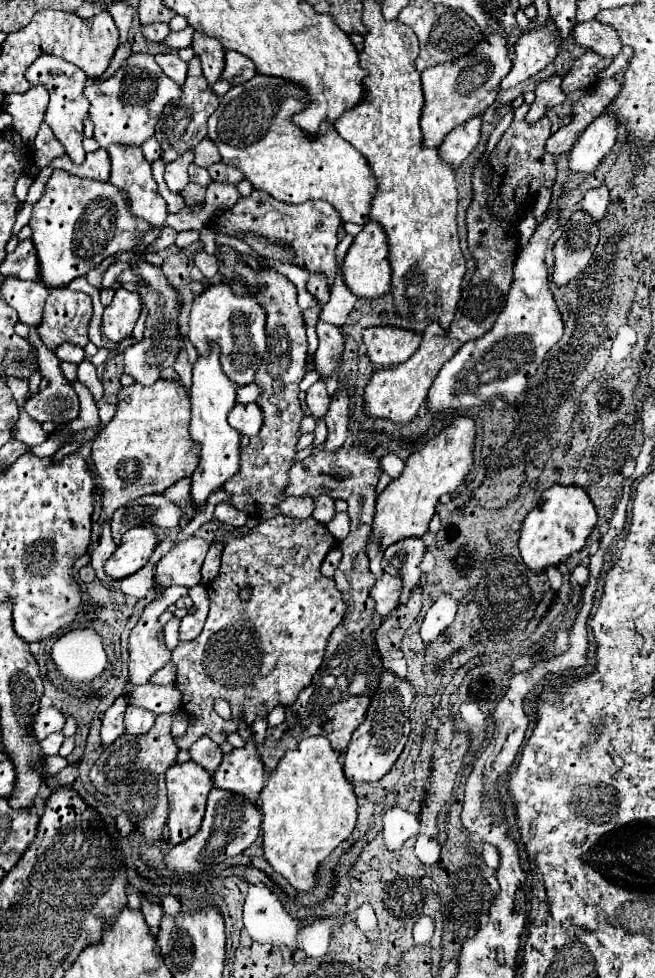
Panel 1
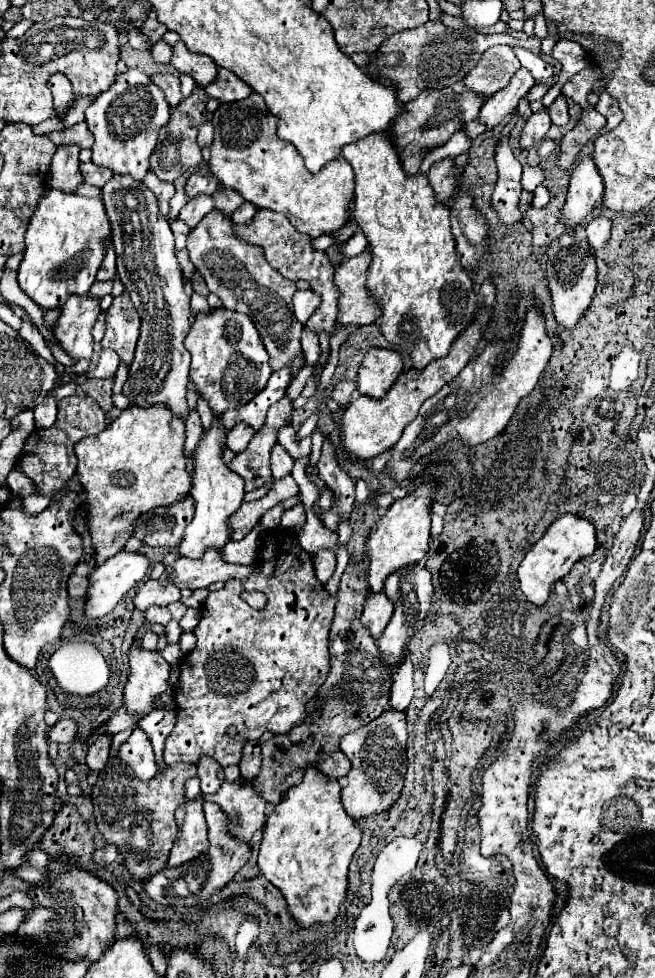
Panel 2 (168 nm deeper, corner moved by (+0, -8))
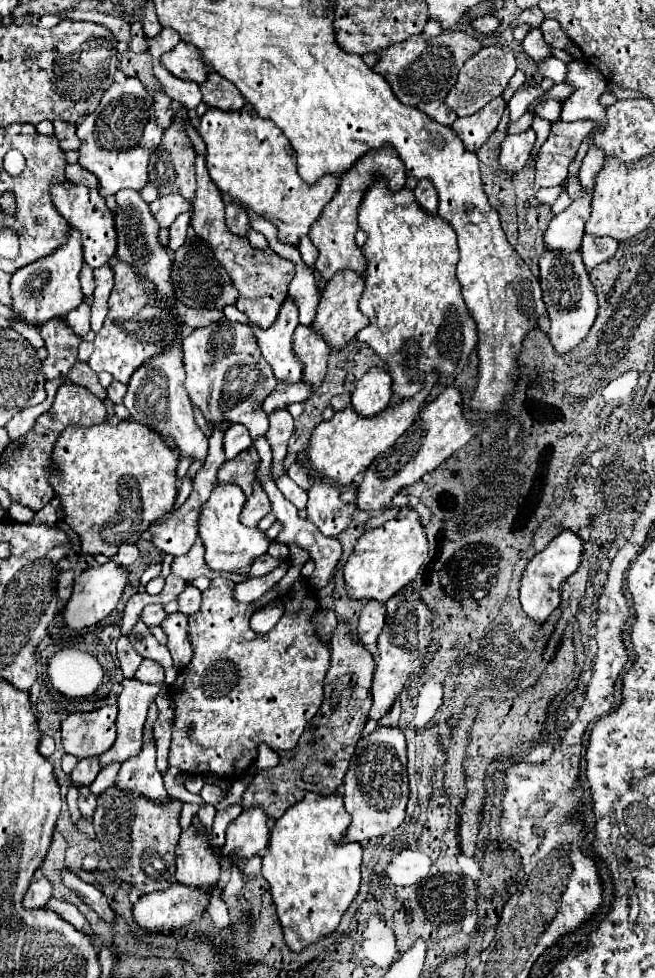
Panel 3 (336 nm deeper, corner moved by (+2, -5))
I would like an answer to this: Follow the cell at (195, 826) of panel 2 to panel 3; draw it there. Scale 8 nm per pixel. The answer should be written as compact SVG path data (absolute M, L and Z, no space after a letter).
M193 827L185 829L181 833L181 839L179 839L179 845L177 845L177 875L175 875L177 881L187 885L187 887L193 887L193 889L211 889L219 881L219 871L221 871L219 859L209 849L207 839L197 835Z

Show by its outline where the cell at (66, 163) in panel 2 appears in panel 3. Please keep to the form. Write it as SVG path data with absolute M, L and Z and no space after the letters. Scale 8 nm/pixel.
M63 181L51 187L51 201L55 209L61 213L61 217L67 221L67 225L81 233L85 263L91 265L93 269L105 265L107 259L117 251L117 231L113 225L113 213L105 205L105 199L99 195L99 191Z

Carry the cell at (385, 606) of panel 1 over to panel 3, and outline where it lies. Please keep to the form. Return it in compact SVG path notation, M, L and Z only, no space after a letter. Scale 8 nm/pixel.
M367 601L357 623L357 635L363 645L375 645L377 637L385 625L385 607L377 601Z

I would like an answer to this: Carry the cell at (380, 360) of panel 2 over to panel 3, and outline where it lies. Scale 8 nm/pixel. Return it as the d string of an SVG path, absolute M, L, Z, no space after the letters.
M369 369L351 393L351 407L361 417L373 417L381 413L391 401L391 377L383 369Z

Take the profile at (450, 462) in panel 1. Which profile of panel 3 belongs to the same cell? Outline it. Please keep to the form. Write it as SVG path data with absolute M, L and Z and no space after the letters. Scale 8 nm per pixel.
M401 507L401 511L383 527L369 529L359 537L351 557L343 567L347 595L359 601L363 599L375 599L379 603L389 601L403 587L409 587L415 581L417 571L427 557L427 551L429 545L423 525L419 523L419 515L409 507Z

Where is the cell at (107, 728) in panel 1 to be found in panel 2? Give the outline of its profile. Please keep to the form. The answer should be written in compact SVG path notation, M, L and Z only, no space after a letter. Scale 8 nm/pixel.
M99 736L95 740L95 744L91 744L91 748L87 752L87 766L93 772L99 772L107 764L111 742L113 742L113 736Z

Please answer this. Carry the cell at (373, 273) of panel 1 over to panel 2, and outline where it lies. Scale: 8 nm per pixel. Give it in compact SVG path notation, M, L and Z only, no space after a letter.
M369 248L359 256L347 258L335 270L335 284L341 290L339 316L341 324L371 324L379 318L379 304L367 300L367 268L371 262Z

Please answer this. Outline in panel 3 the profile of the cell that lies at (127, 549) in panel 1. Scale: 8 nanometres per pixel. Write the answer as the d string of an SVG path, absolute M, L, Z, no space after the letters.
M109 561L105 565L89 567L81 575L77 575L75 585L73 585L73 595L69 597L69 601L61 609L65 625L71 629L85 629L85 627L99 623L101 619L105 619L115 609L115 605L123 593L123 587L127 583L127 575L129 575L127 569L119 567L113 561Z

